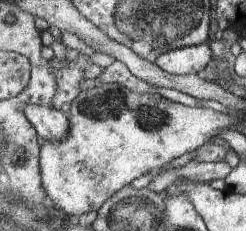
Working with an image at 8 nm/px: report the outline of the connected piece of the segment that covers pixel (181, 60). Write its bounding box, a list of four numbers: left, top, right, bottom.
[156,41,215,76]

